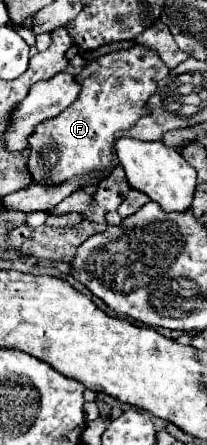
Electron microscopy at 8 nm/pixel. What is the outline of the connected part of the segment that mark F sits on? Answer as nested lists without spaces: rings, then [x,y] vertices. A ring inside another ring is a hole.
[[[135,45],[129,51],[113,51],[89,61],[77,75],[81,83],[79,97],[57,117],[39,123],[29,137],[29,171],[33,175],[33,183],[55,187],[59,183],[79,179],[83,181],[81,189],[85,189],[91,185],[87,181],[91,181],[93,171],[103,173],[99,181],[107,179],[107,171],[113,165],[111,145],[115,143],[115,133],[131,129],[139,117],[147,113],[147,99],[155,93],[157,83],[167,75],[169,67],[153,49],[143,45]]]

